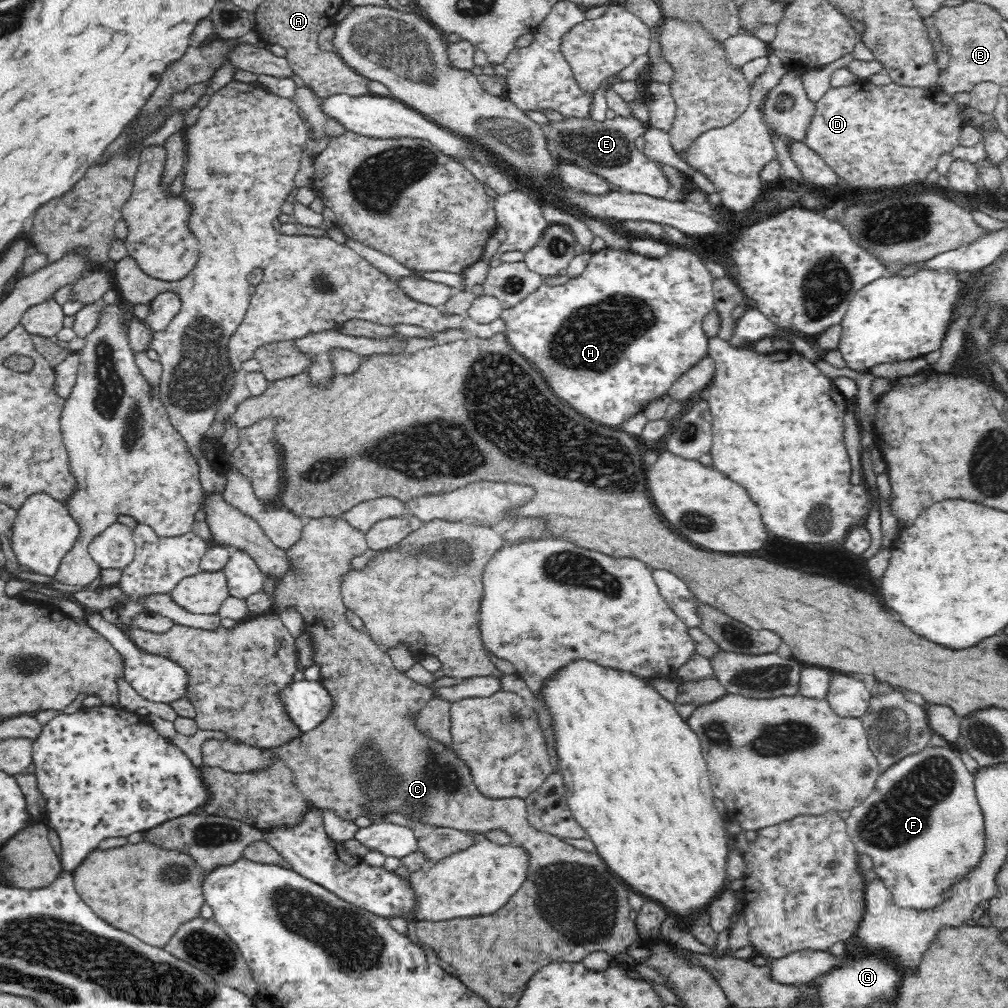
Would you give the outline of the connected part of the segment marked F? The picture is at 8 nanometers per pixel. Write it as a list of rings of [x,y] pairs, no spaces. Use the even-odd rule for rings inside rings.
[[[948,747],[924,748],[922,752],[910,754],[910,756],[901,758],[892,766],[887,767],[878,776],[873,793],[865,801],[862,801],[858,806],[850,810],[850,814],[848,814],[848,818],[845,821],[847,833],[854,843],[855,851],[858,856],[865,854],[867,857],[870,857],[872,869],[876,872],[876,880],[882,882],[883,886],[887,888],[887,892],[891,894],[891,902],[899,909],[918,910],[920,913],[932,913],[938,906],[942,906],[946,900],[949,900],[953,886],[960,883],[973,872],[972,870],[976,870],[980,866],[982,856],[986,854],[986,846],[988,845],[988,842],[985,842],[986,827],[984,813],[976,796],[974,776],[962,763],[959,753]]]

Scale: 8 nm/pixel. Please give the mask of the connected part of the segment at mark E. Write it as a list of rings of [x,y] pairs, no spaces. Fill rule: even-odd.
[[[616,116],[603,122],[596,122],[588,117],[580,119],[564,119],[553,121],[552,125],[543,126],[548,140],[550,151],[560,161],[578,163],[586,170],[594,172],[610,182],[618,190],[627,190],[630,193],[644,194],[656,198],[664,198],[670,190],[670,180],[656,162],[652,162],[640,153],[634,145],[635,137],[644,135],[648,124],[640,122],[635,117]]]

